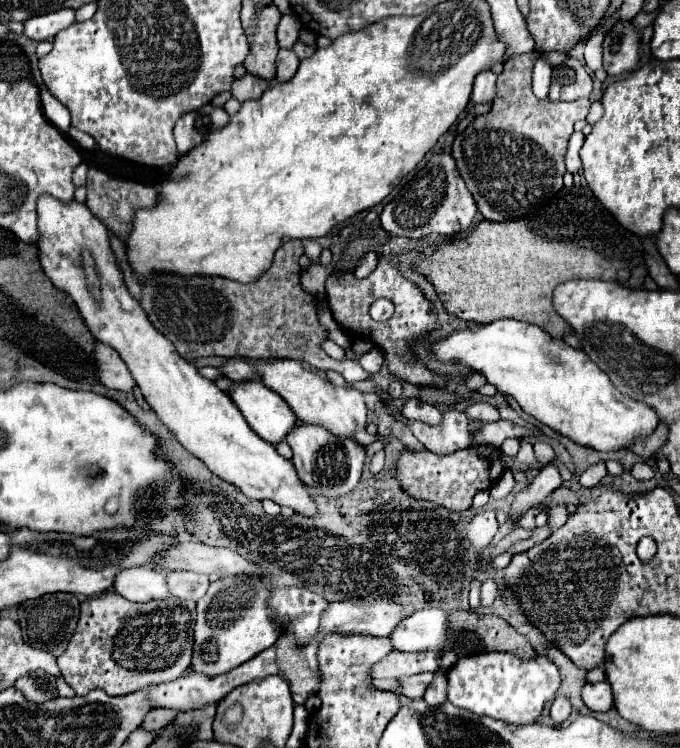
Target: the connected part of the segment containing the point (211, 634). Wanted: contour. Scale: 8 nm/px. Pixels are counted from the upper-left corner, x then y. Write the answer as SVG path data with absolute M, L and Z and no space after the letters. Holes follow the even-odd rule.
M229 576L213 582L207 594L197 602L197 622L195 622L195 646L191 670L219 676L225 674L243 662L251 660L255 654L263 652L281 636L281 628L275 620L271 620L271 612L265 606L267 588L257 576ZM207 642L215 642L215 650L211 650Z

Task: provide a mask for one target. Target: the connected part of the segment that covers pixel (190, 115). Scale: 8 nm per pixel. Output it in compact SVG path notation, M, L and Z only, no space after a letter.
M213 104L183 114L175 124L175 142L179 156L185 156L195 146L199 146L211 132L221 130L227 124L229 124L229 114Z

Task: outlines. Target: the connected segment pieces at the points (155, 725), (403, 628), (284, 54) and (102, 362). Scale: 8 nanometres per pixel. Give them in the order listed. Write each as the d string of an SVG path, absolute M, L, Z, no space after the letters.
M163 708L151 710L151 712L145 716L145 720L143 720L141 728L143 728L143 730L149 730L149 732L161 730L161 728L163 728L163 726L167 726L175 716L177 716L177 712L175 712L175 710L163 710Z
M423 608L413 616L405 618L391 640L401 652L425 652L433 650L439 658L445 652L445 642L449 634L449 612L443 608Z
M279 50L277 54L277 76L275 82L287 82L295 76L299 66L299 58L293 50Z
M97 342L95 346L95 358L99 366L99 380L107 388L121 390L121 392L131 392L135 388L135 380L129 376L129 370L121 356L107 344Z

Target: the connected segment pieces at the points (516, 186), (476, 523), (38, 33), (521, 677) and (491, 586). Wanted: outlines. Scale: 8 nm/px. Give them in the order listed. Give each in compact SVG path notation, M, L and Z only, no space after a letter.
M537 52L519 54L505 60L505 68L497 82L497 98L487 114L477 116L453 142L453 158L457 168L473 194L479 212L485 220L507 222L531 214L535 208L549 202L563 188L565 174L565 154L567 142L573 134L573 124L587 116L591 106L589 98L579 98L575 102L551 102L539 100L531 90L531 68L539 58Z
M491 508L477 512L473 520L467 524L467 536L477 552L483 552L491 544L495 532L497 532L497 518L495 510Z
M73 8L55 10L55 12L27 20L25 22L25 36L29 36L31 40L37 40L37 42L49 40L57 32L69 28L71 24L75 24L75 10Z
M485 652L469 658L461 658L447 672L447 698L457 708L469 710L477 716L491 716L505 724L531 724L535 722L547 700L555 700L561 688L557 666L537 656L535 660L521 660L513 654Z
M488 579L483 582L481 586L481 606L490 606L494 602L497 595L498 587L493 580Z

